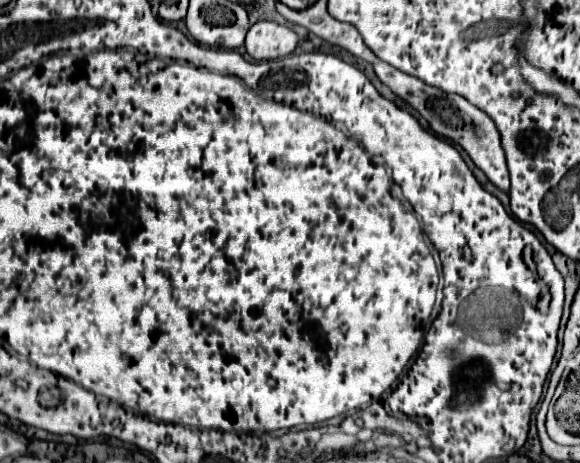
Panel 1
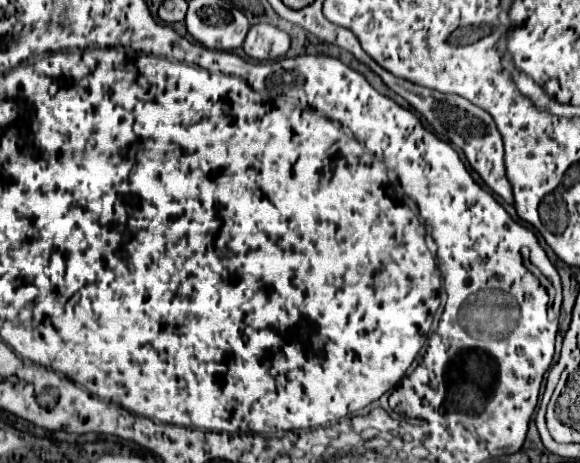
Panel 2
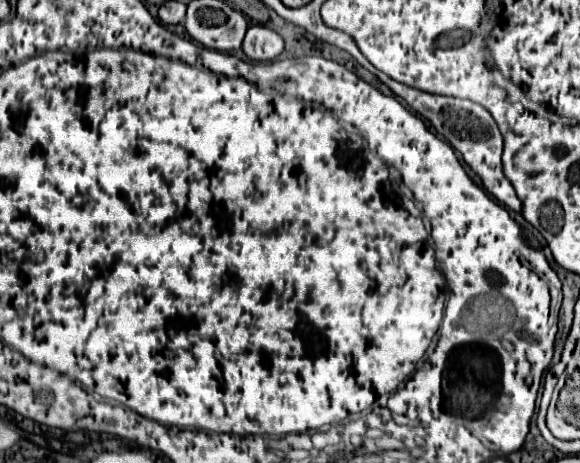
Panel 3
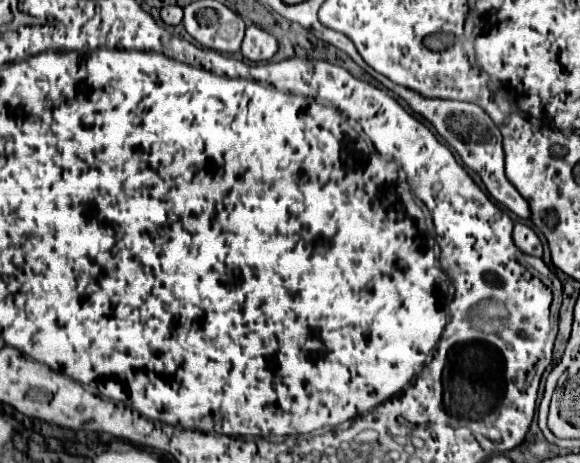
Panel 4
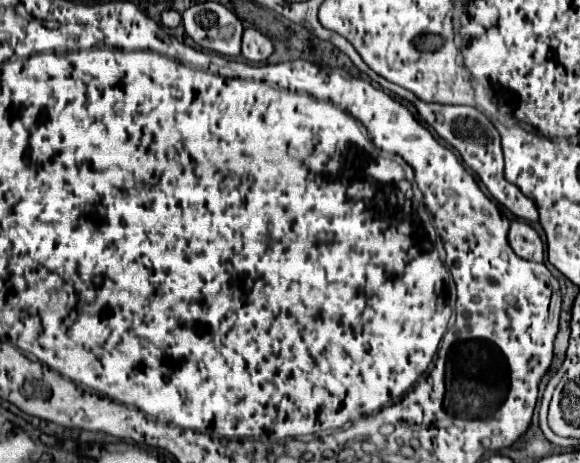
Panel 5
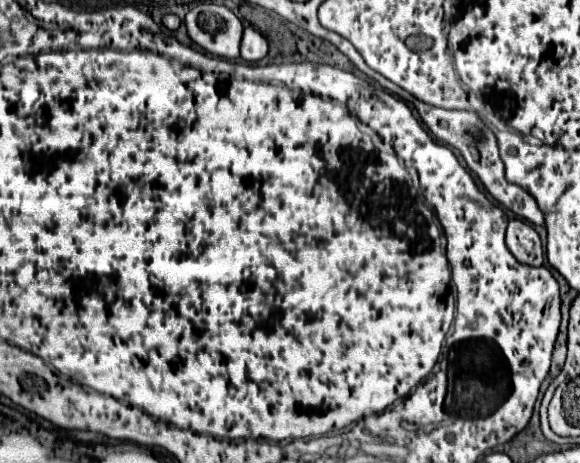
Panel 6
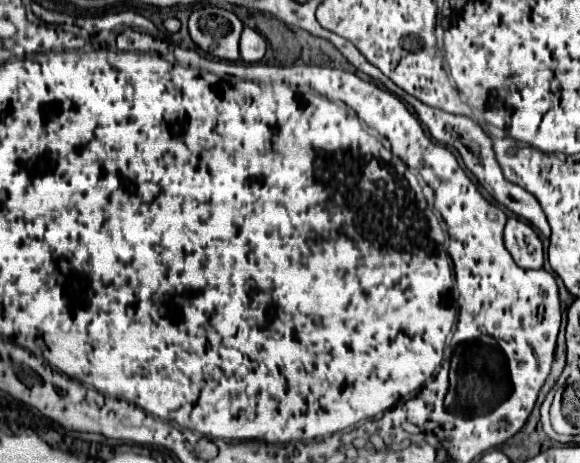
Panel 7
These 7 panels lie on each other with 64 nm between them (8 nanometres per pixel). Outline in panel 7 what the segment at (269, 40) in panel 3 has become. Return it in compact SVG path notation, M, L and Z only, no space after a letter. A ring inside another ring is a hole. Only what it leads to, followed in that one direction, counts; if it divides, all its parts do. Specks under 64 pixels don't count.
M244 28L240 38L240 59L243 62L258 62L266 54L266 40L252 28Z

